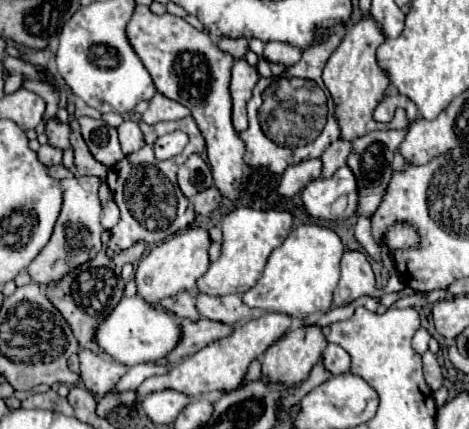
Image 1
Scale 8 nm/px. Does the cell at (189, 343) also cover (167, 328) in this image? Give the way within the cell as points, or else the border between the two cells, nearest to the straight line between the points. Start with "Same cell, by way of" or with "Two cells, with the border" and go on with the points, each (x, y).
Two cells, with the border (159, 361), (168, 356), (180, 343), (182, 327), (180, 326), (179, 319)

